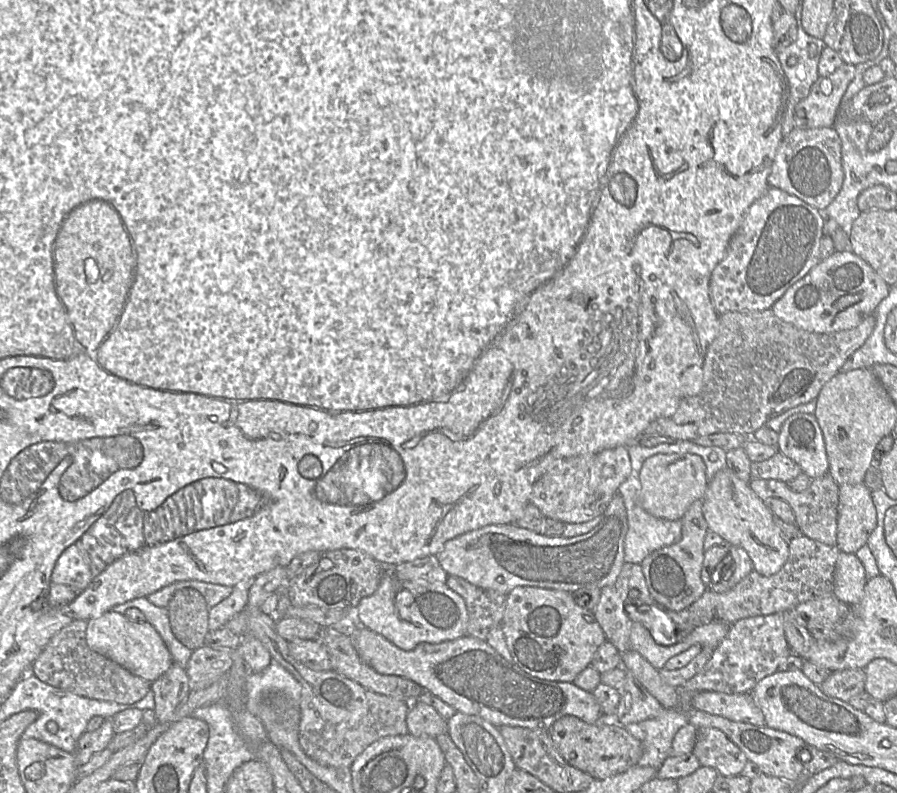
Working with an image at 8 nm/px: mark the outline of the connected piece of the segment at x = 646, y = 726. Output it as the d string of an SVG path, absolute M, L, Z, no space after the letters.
M665 709L655 718L638 723L645 732L643 754L636 765L659 769L671 755L672 741L677 731L688 724L687 714L681 709Z

